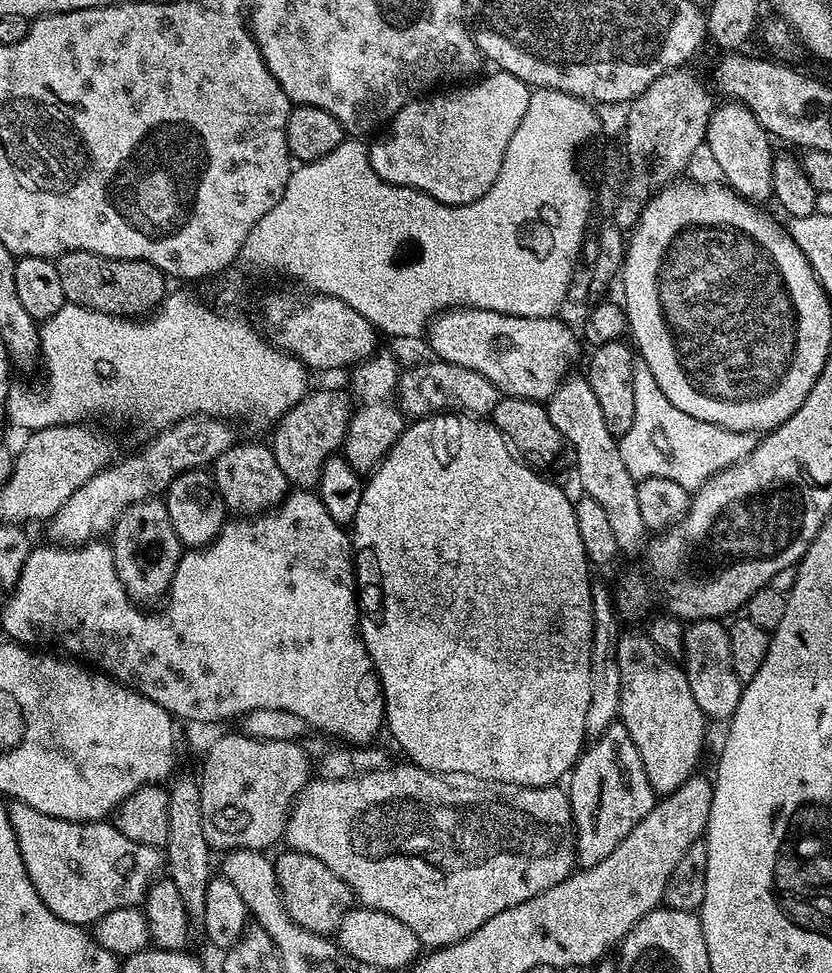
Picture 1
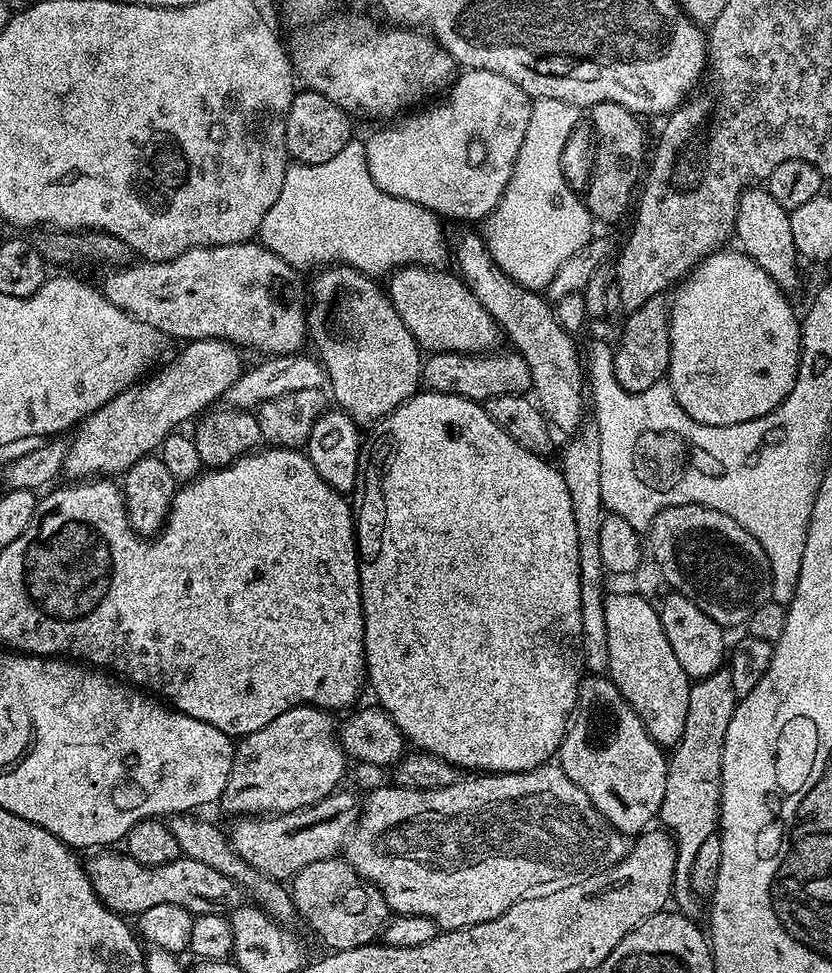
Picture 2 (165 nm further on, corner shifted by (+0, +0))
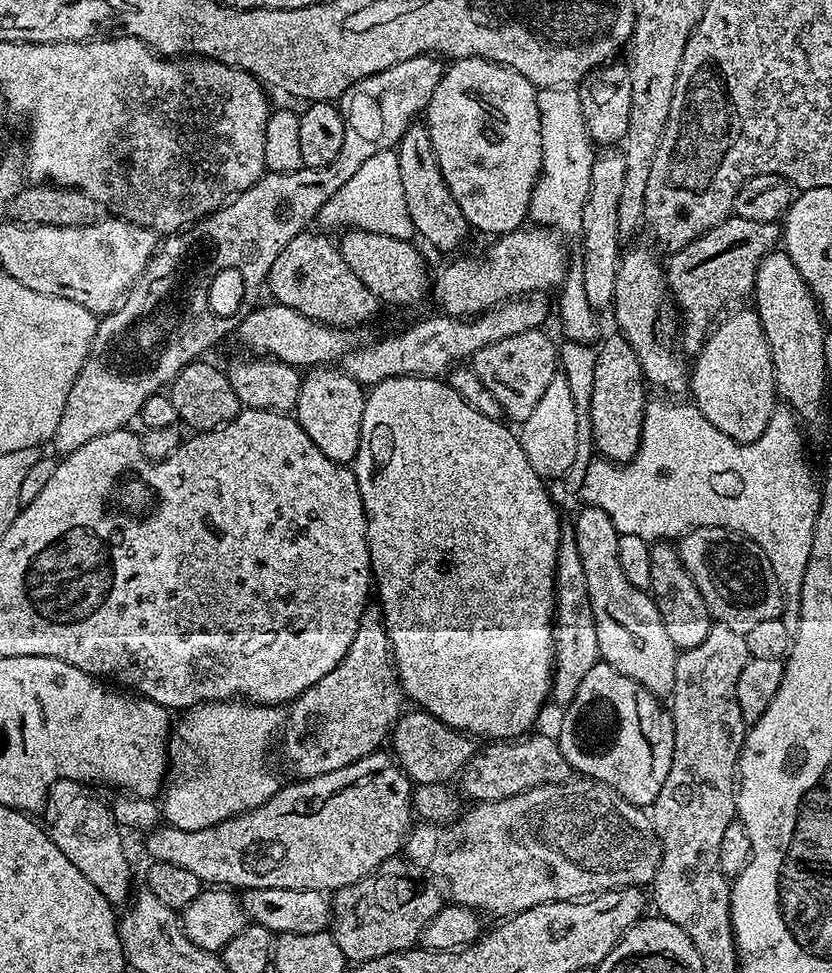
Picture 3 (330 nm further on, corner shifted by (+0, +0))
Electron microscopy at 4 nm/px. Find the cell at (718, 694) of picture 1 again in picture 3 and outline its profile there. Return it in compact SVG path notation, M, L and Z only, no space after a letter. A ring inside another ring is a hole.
M656 542L650 547L650 595L658 606L658 614L662 614L662 626L674 642L677 650L699 646L710 634L714 623L702 594L698 594L698 586L694 586L694 578L682 566L679 547L672 542Z

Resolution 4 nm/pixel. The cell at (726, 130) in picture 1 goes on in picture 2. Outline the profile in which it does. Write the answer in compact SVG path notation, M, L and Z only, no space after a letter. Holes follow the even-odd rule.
M749 187L740 196L736 211L735 239L740 239L739 247L745 256L749 256L758 267L766 270L778 287L791 290L800 280L796 269L798 253L794 246L794 234L790 231L790 212L783 208L763 187Z

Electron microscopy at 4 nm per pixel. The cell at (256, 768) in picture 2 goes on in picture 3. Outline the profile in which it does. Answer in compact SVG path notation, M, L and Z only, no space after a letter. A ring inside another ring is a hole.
M369 606L364 609L358 634L354 634L354 642L350 642L346 658L342 658L342 662L338 662L326 678L318 678L314 686L291 701L292 713L287 713L282 725L284 741L280 744L280 752L292 767L293 777L301 780L330 774L330 770L342 770L342 766L350 766L350 762L358 762L358 758L377 751L383 745L380 743L389 739L393 726L402 715L403 704L406 704L406 697L396 675L396 661L392 658L392 643L386 634L384 614L379 607Z

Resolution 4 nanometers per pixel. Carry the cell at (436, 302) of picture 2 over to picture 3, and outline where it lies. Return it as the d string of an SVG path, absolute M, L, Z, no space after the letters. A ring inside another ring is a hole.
M353 228L339 237L338 247L346 266L362 278L362 283L377 300L388 304L416 304L430 292L430 268L424 265L420 252L412 240L390 238L386 234L374 234L361 228Z

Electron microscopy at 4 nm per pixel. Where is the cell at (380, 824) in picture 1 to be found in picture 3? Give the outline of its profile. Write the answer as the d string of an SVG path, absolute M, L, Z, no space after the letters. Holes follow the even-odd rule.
M570 778L564 784L547 784L538 786L534 790L526 790L522 794L514 794L510 798L502 798L494 802L476 802L471 805L472 809L461 811L451 823L435 824L420 822L409 831L402 849L407 863L413 869L421 868L429 872L437 881L444 880L443 887L448 887L447 895L455 903L472 909L477 914L489 912L496 918L507 918L515 916L518 912L525 912L539 904L548 904L552 900L575 900L591 898L597 892L609 892L615 888L638 888L643 889L651 885L652 879L656 877L656 871L660 865L660 839L652 825L652 817L641 805L626 802L622 794L618 794L610 786L598 783L597 780L587 778Z

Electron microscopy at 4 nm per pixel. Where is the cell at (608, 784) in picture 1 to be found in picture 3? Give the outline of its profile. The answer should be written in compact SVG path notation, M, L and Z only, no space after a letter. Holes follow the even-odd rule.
M603 662L596 663L594 670L582 678L578 694L574 694L574 698L563 709L564 721L560 724L558 743L573 773L610 786L622 794L626 802L641 806L652 805L658 798L658 790L662 790L662 782L666 782L666 774L670 774L670 762L674 754L672 714L665 705L663 708L660 704L663 704L661 697L634 682L634 678L618 674L618 670Z

